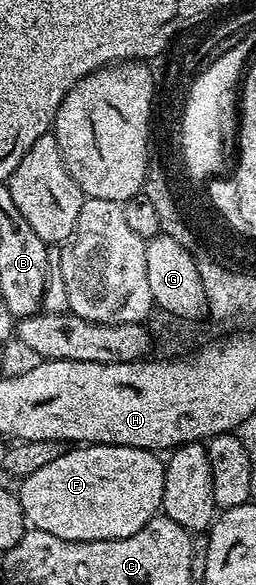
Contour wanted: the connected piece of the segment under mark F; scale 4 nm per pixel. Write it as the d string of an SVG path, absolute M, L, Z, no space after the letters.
M122 445L66 448L59 459L20 482L25 520L34 529L68 541L127 539L158 516L165 490L165 461L157 457L154 450Z

